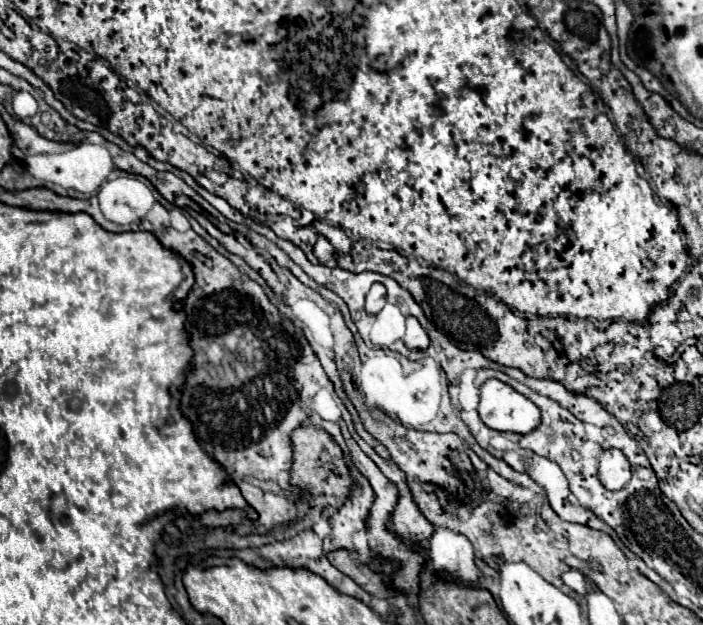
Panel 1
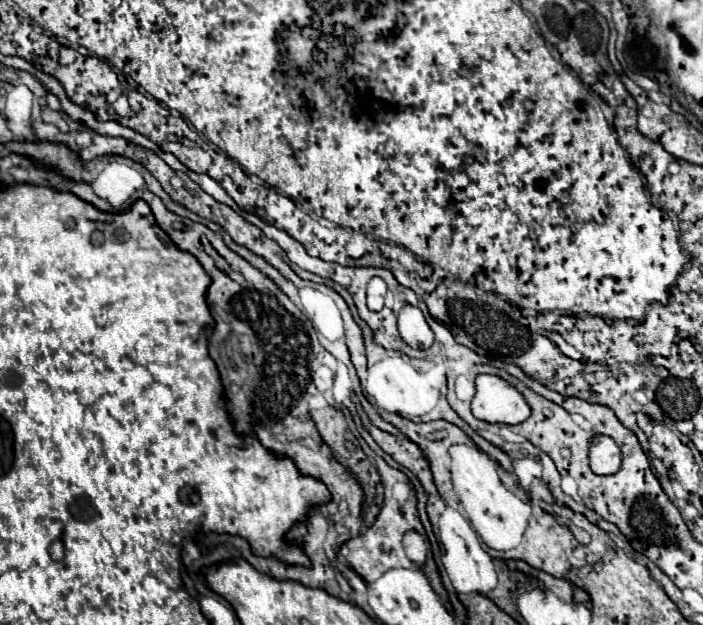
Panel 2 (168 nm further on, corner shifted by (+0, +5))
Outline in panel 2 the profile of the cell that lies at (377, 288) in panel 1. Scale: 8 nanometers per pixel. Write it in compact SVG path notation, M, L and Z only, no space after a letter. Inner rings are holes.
M374 277L368 283L368 309L380 311L384 307L384 295L386 295L386 283L380 277Z

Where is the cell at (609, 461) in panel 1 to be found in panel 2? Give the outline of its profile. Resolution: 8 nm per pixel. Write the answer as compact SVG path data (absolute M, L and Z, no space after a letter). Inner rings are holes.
M594 435L590 443L590 467L596 475L612 475L620 469L622 453L614 439L606 435Z

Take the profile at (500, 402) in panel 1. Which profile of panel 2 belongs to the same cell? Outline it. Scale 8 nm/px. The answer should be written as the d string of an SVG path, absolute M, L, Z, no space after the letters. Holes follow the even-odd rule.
M478 375L472 415L488 423L516 425L530 417L530 407L524 397L504 379L496 375Z

